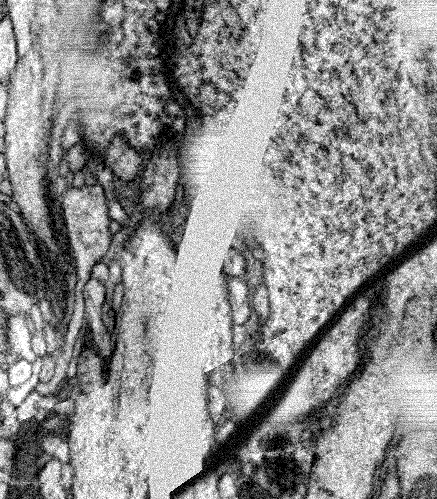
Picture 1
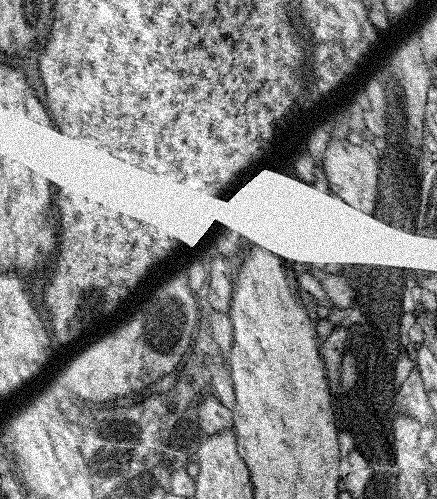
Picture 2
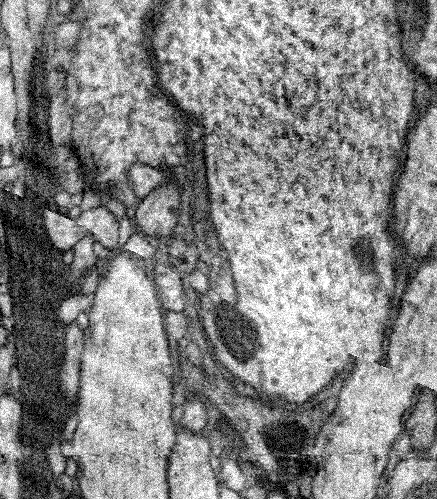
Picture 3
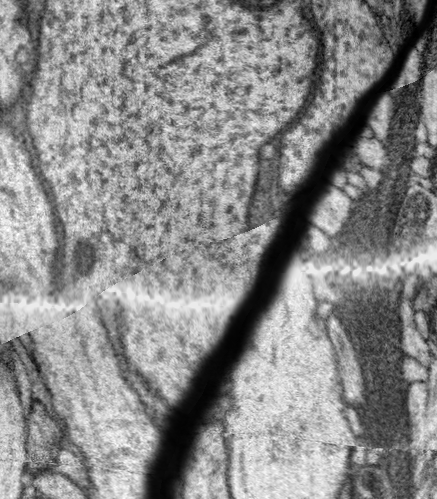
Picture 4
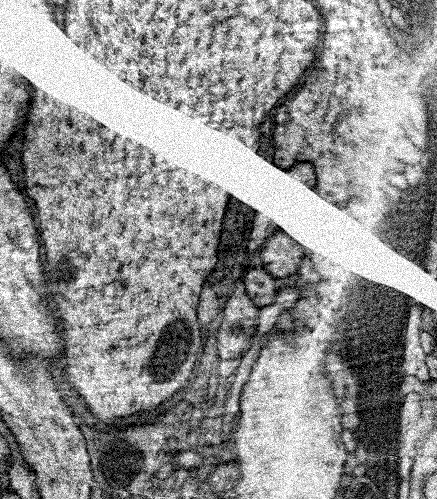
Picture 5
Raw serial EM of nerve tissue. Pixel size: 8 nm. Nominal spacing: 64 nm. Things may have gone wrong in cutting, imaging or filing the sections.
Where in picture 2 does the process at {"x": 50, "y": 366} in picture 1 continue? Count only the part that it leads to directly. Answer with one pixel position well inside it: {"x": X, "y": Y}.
{"x": 403, "y": 366}

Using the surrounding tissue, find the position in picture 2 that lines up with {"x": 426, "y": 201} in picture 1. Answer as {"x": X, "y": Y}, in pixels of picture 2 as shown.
{"x": 68, "y": 235}

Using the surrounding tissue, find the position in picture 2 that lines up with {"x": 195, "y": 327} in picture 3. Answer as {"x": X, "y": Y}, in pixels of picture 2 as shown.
{"x": 204, "y": 326}

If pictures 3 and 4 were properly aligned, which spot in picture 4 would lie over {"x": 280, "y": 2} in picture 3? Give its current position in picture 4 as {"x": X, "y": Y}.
{"x": 158, "y": 7}

